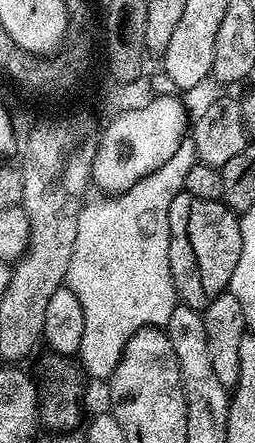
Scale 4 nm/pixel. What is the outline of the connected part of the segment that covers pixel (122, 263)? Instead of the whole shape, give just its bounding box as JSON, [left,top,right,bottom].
[65,140,195,379]

